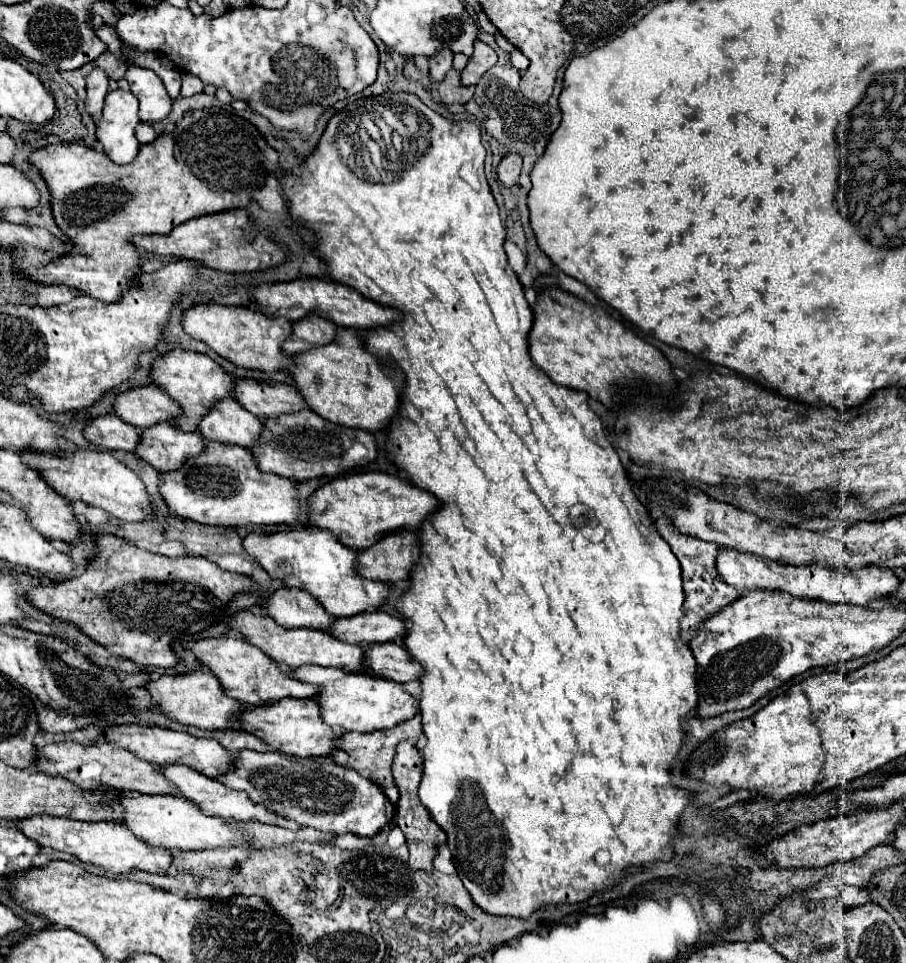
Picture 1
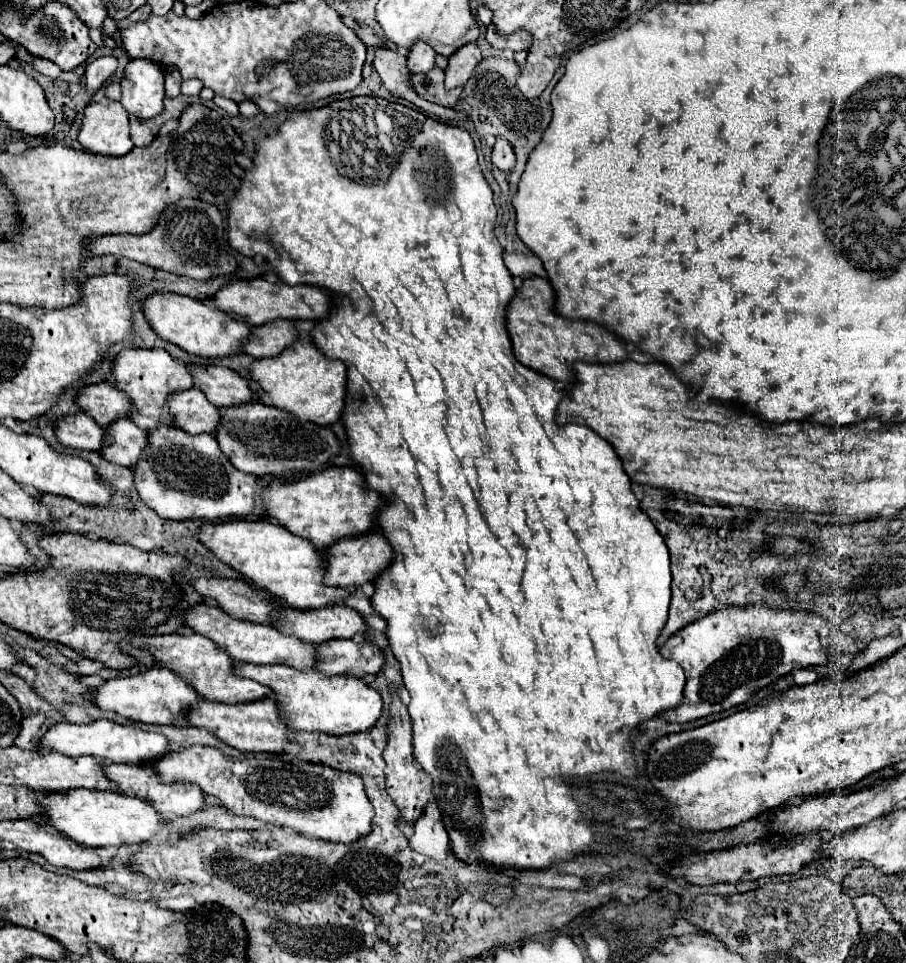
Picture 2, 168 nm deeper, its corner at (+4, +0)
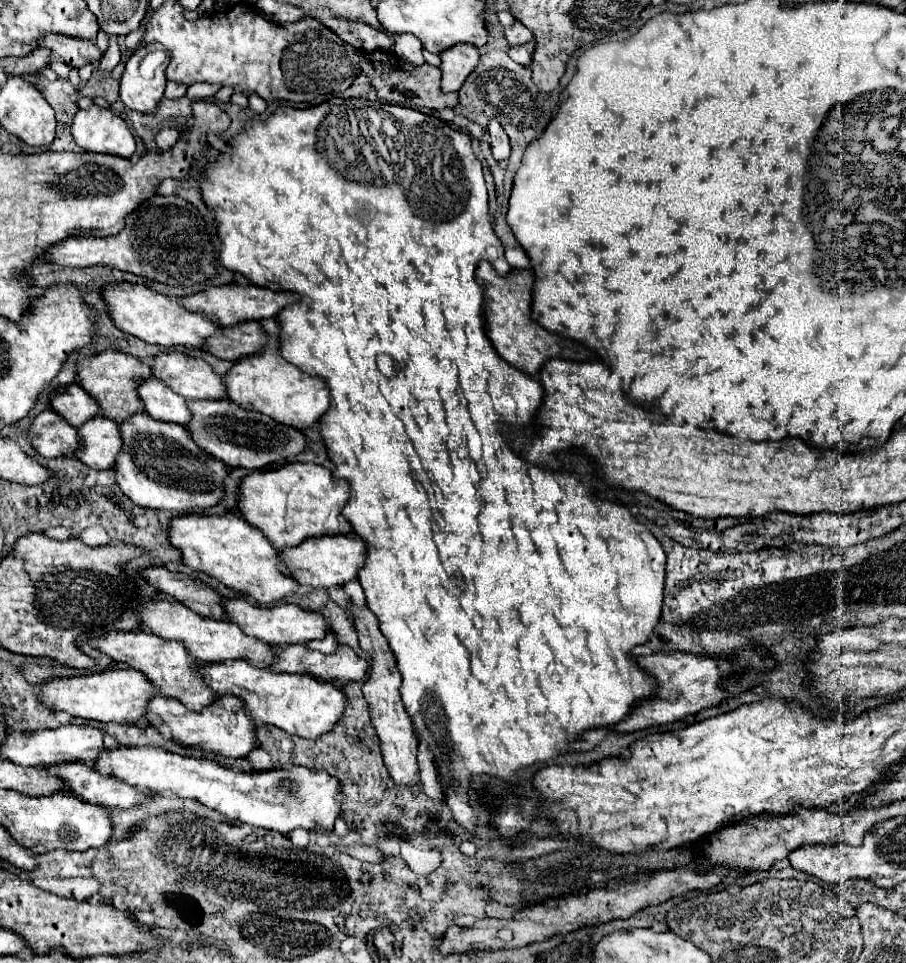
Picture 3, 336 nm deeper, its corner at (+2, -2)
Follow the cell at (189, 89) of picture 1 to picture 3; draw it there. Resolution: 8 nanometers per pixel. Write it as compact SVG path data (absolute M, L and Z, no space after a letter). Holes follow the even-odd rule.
M191 84L187 90L189 98L203 100L203 98L213 98L213 94L221 88L221 84Z

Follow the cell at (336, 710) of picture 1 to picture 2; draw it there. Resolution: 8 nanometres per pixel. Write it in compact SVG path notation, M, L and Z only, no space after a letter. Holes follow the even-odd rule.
M241 664L235 666L235 674L251 678L259 684L273 688L275 700L287 712L287 724L293 730L319 730L327 734L355 734L367 732L383 714L381 694L365 684L361 678L351 676L327 676L319 670L301 672L283 664Z

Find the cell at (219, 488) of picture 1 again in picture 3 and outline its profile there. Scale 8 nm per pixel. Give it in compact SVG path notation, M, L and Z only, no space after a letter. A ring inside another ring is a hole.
M145 412L133 414L119 424L123 448L115 460L117 486L135 504L179 514L203 512L223 498L223 482L229 472L215 456L201 450L185 426L155 420Z

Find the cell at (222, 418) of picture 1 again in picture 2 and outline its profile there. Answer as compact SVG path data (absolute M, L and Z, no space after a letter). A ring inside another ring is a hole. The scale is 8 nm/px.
M185 390L177 392L169 398L171 414L175 416L181 430L187 434L215 434L219 426L221 412L217 406L207 402L205 394L201 390Z

